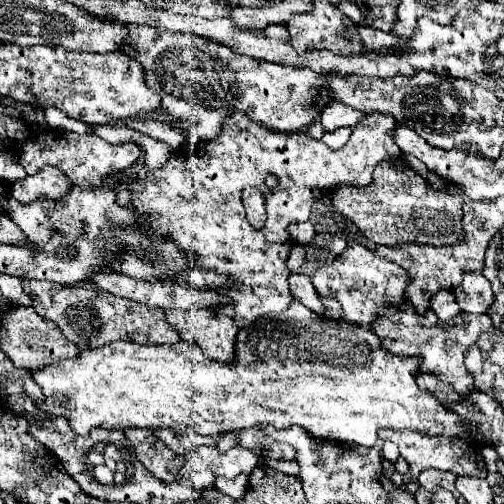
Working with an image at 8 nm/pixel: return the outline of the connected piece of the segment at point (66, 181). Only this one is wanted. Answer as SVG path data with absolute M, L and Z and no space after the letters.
M47 165L47 167L39 169L35 175L17 179L11 185L11 195L13 195L13 199L17 199L23 205L33 203L41 197L45 197L49 201L63 201L71 193L73 187L77 187L77 185L61 169Z

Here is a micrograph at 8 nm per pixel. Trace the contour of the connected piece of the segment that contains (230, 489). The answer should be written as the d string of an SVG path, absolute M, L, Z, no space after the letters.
M241 475L237 479L225 479L225 477L219 477L217 479L217 489L227 493L229 497L235 497L239 499L243 493L245 493L245 483L247 483L247 475Z

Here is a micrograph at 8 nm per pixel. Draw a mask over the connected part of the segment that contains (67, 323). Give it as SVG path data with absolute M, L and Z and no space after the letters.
M23 281L23 289L33 297L35 313L57 323L61 333L81 351L97 349L117 339L141 345L175 345L179 341L177 331L169 329L169 325L161 321L161 309L149 309L147 305L115 297L93 283L61 285L55 281Z

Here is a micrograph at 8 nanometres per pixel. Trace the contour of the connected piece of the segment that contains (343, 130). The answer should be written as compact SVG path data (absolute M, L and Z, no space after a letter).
M339 127L331 133L325 133L321 141L331 149L341 149L349 141L349 137L351 137L351 129L349 127Z

